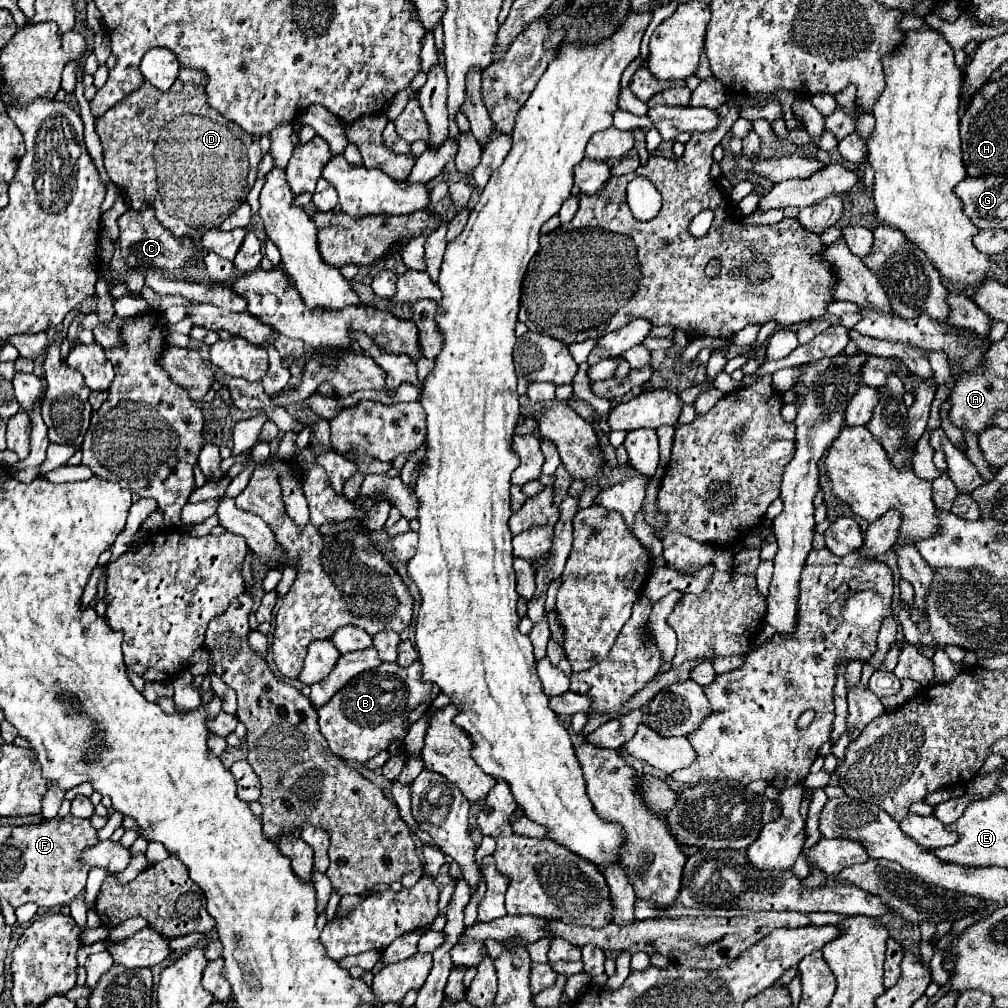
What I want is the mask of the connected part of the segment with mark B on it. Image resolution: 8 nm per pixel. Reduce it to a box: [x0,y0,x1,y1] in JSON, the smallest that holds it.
[317,662,437,764]

